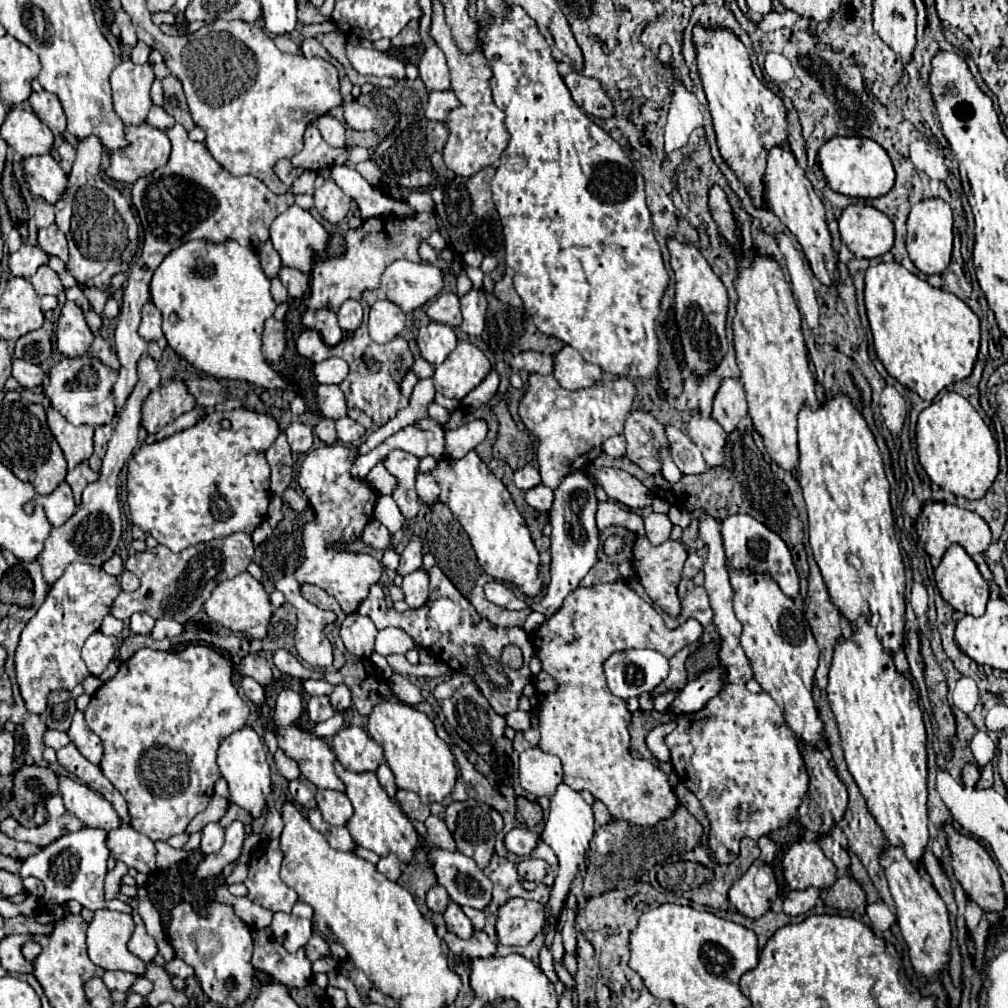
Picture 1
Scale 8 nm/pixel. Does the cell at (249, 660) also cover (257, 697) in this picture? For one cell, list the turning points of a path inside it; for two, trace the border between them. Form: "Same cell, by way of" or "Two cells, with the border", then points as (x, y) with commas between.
Two cells, with the border (240, 677), (252, 677), (254, 681), (257, 681), (258, 683), (260, 683), (260, 685), (265, 686)

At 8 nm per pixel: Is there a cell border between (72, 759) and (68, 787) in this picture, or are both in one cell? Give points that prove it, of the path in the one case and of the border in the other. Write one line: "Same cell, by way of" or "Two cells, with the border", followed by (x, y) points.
Two cells, with the border (70, 776), (86, 784), (90, 789), (100, 793), (104, 799), (107, 799), (112, 804), (112, 807), (114, 807), (115, 812), (120, 816), (121, 824)

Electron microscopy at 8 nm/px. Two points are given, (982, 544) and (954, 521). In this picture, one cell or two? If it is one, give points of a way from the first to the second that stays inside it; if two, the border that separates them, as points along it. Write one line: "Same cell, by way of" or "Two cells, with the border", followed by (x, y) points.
Same cell, by way of (959, 524)

